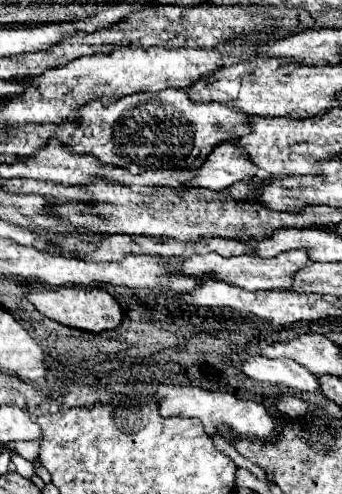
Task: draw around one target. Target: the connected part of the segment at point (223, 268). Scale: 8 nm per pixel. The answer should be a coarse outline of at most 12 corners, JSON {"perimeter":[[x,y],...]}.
{"perimeter":[[308,252],[276,258],[196,254],[170,258],[186,272],[218,272],[246,290],[290,290]]}

